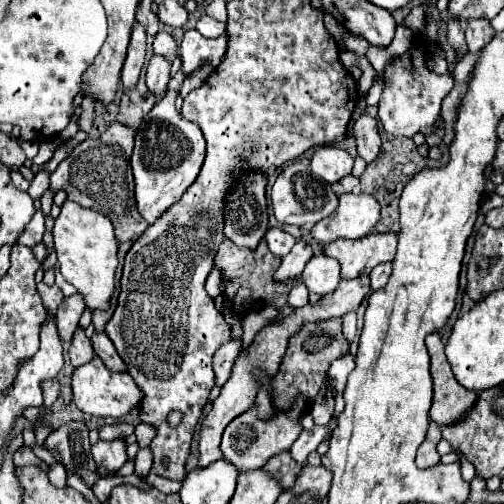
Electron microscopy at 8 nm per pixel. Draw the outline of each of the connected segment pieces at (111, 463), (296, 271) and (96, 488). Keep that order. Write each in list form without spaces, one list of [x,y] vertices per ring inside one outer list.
[[[125,439],[97,441],[93,445],[93,457],[95,457],[95,463],[101,467],[107,467],[109,473],[117,473],[129,459]]]
[[[301,239],[295,243],[295,247],[281,259],[281,265],[279,269],[275,271],[275,281],[277,283],[289,283],[289,281],[295,281],[301,277],[307,261],[313,257],[313,251],[311,247]]]
[[[114,474],[112,477],[100,478],[98,481],[96,481],[92,486],[92,491],[94,492],[98,500],[103,503],[110,495],[110,491],[114,487],[121,484],[135,485],[136,487],[139,487],[140,489],[143,489],[145,491],[151,489],[150,485],[140,480],[134,474],[125,477]]]

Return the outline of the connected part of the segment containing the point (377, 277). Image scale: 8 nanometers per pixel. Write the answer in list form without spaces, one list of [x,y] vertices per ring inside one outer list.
[[[381,263],[377,265],[369,277],[371,277],[371,291],[377,291],[377,289],[383,289],[389,281],[389,275],[391,275],[391,263]]]

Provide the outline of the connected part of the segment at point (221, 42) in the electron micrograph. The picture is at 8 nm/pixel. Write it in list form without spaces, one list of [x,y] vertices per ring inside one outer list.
[[[191,29],[185,33],[179,55],[181,55],[181,69],[185,75],[191,73],[191,69],[187,69],[187,65],[203,67],[203,59],[205,63],[217,67],[223,59],[227,51],[227,37],[217,37],[217,39],[207,39],[203,37],[199,31]]]

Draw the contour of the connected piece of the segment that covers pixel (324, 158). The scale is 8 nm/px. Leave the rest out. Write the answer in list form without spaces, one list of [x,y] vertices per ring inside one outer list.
[[[333,145],[319,147],[311,157],[311,171],[329,183],[347,177],[351,169],[353,169],[353,157],[345,149]]]

